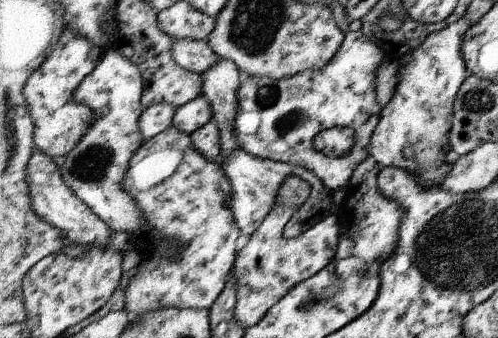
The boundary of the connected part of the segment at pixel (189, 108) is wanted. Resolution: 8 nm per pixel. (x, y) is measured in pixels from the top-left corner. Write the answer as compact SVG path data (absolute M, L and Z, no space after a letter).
M203 96L177 109L173 127L190 136L202 130L214 118L212 105Z

